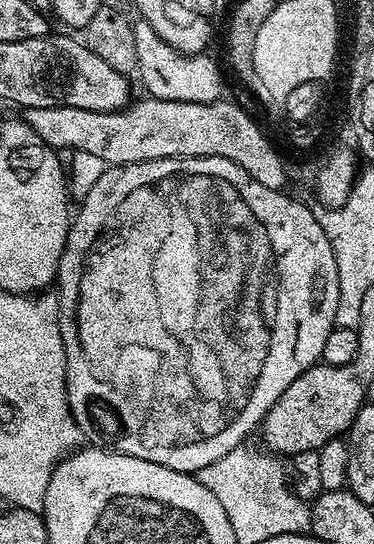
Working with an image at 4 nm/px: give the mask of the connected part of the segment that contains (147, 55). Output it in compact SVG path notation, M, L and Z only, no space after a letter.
M142 19L132 26L134 31L134 44L138 50L138 63L136 73L144 84L144 93L150 97L177 101L178 103L210 103L221 100L224 81L220 78L220 69L216 61L204 53L180 53L160 40L158 31L150 27Z

